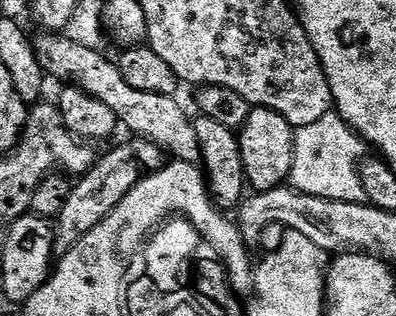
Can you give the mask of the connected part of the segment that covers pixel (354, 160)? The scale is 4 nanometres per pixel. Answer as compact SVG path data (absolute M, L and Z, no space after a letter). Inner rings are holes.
M330 115L319 119L319 123L302 125L293 134L292 188L307 195L319 195L323 199L364 205L367 191L361 168L366 157L365 142L342 117Z

